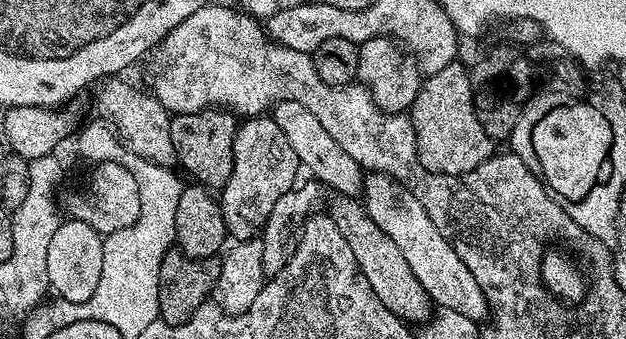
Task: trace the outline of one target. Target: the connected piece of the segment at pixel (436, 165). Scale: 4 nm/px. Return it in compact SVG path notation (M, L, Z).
M456 61L445 65L441 73L426 76L410 109L411 134L417 141L421 165L434 175L464 175L493 154L493 140L481 129L475 112L475 91L467 71Z

